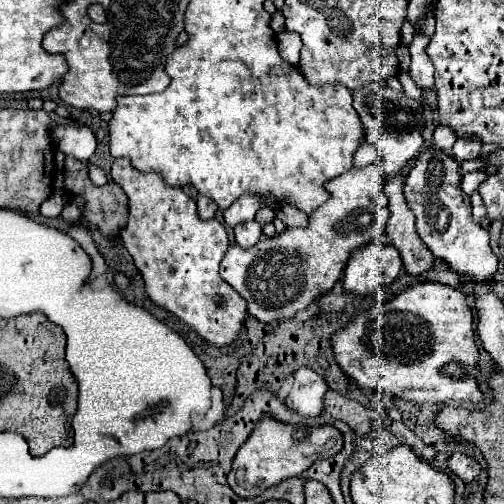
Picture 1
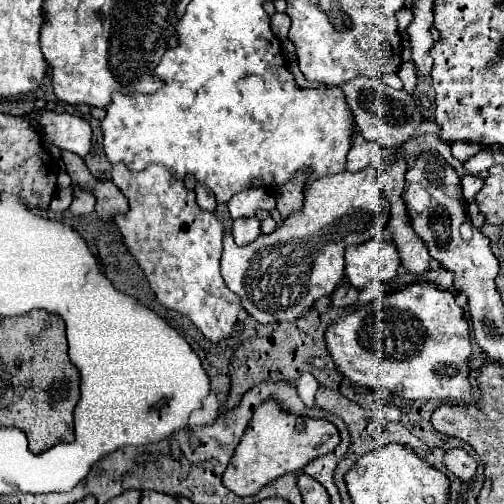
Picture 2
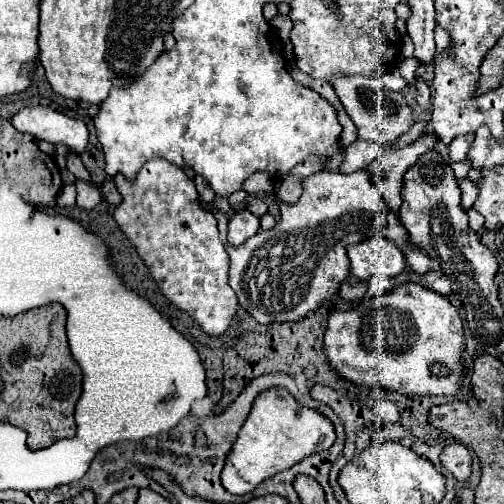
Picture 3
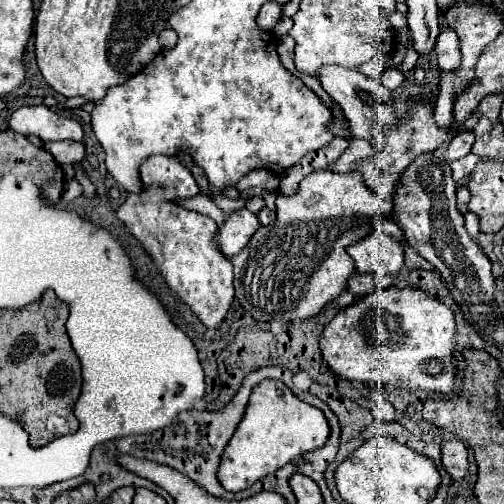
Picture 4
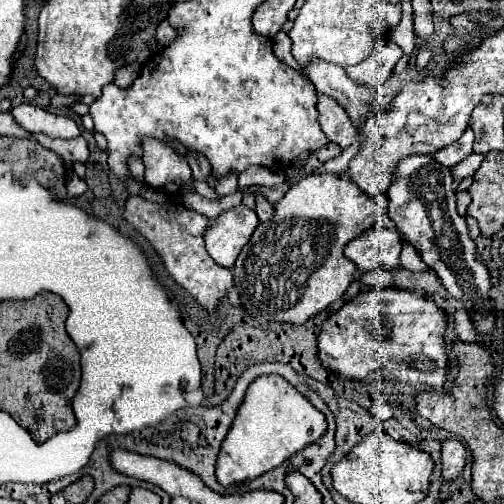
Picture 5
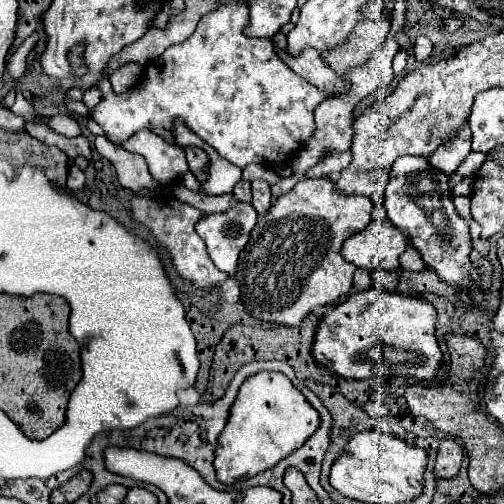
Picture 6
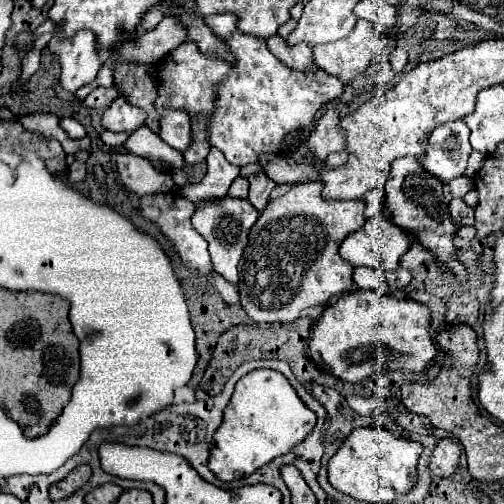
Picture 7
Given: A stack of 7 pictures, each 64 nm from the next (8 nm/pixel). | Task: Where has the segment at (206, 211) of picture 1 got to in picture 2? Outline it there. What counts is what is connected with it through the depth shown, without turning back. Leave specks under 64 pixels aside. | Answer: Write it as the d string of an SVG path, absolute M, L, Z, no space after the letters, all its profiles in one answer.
M196 184L196 196L198 196L198 204L210 212L214 212L216 208L216 200L212 196L212 192L208 192L208 188L204 188L202 184Z

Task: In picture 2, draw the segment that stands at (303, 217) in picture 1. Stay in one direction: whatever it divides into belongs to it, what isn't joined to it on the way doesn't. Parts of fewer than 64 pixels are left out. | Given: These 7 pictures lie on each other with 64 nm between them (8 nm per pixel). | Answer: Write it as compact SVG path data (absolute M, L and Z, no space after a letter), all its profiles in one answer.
M298 172L296 178L292 178L282 190L278 190L278 212L282 214L282 218L290 216L292 212L302 208L302 188L304 188L304 180L308 178L308 172Z

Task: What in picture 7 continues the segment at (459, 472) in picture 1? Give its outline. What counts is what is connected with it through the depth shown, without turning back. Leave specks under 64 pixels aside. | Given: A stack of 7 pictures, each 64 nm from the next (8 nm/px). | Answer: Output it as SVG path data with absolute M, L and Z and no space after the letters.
M448 438L438 440L438 444L432 450L428 468L434 476L450 476L456 472L458 468L458 460L460 460L460 446Z

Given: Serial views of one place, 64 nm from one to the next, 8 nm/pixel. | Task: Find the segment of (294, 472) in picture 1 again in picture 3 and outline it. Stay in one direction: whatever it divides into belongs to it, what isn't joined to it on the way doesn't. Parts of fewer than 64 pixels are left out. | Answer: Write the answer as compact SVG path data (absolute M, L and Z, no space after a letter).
M284 388L264 390L260 392L260 396L256 396L252 412L248 414L248 420L240 428L232 450L228 452L228 460L222 468L220 480L230 494L248 494L262 480L286 468L292 468L314 452L328 450L334 440L336 434L332 422L324 418L318 410L302 406Z

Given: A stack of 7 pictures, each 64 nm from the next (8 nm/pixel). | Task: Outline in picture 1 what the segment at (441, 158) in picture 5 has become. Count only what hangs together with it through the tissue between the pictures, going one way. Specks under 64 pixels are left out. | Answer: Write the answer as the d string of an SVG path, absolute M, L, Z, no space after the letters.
M460 138L456 140L456 144L452 146L452 156L456 160L474 160L478 158L480 154L480 148L482 148L482 142L480 140L470 140L470 138Z

